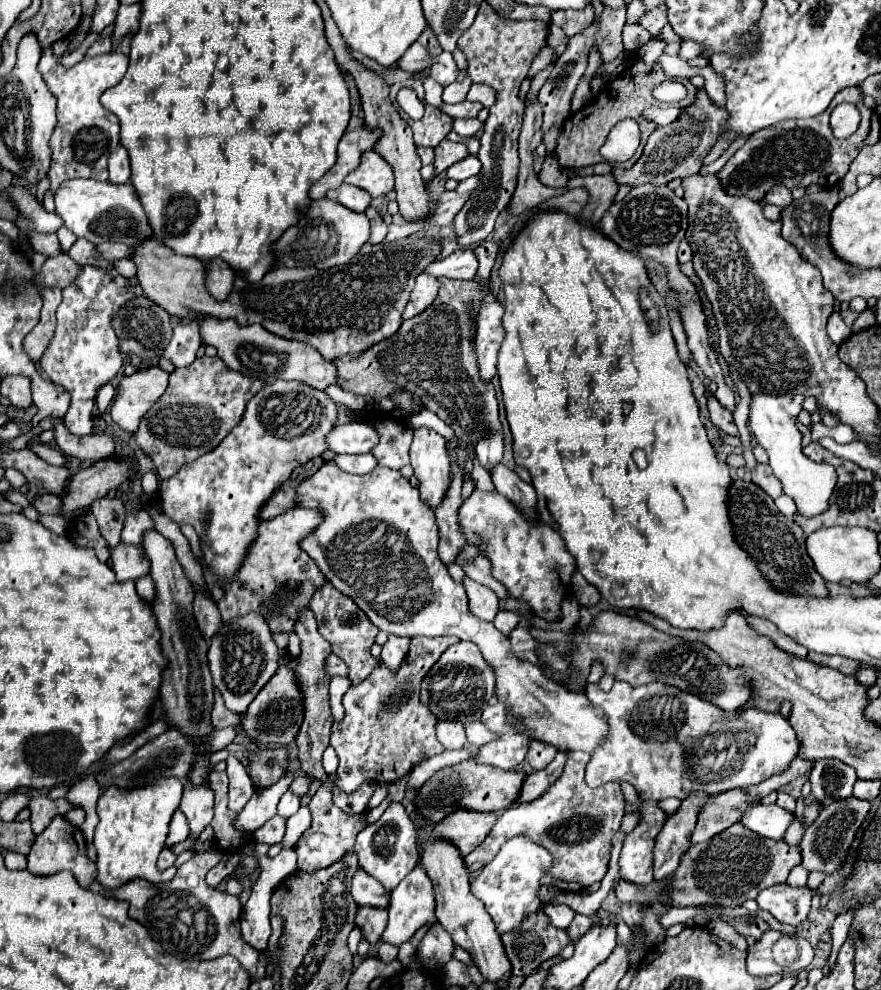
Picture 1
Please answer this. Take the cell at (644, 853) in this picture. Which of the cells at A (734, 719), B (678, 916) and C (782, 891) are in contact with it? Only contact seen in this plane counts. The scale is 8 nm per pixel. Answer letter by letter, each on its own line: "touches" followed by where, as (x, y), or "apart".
A: touches (649, 799)
B: apart
C: apart

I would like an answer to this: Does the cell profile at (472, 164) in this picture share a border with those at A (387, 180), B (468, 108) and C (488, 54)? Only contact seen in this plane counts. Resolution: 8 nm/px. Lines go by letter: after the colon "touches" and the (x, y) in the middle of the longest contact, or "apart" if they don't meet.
A: apart
B: apart
C: touches (481, 163)

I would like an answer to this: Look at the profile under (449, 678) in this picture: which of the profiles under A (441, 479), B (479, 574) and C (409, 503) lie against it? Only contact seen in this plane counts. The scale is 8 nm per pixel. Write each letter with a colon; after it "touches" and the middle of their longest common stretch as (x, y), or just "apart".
A: apart
B: apart
C: touches (484, 659)

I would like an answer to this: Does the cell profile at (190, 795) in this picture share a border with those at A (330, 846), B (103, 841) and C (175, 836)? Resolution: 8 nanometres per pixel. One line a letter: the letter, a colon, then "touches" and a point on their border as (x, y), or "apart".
A: apart
B: touches (181, 795)
C: touches (186, 819)

